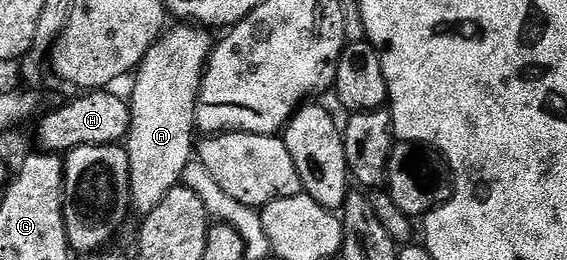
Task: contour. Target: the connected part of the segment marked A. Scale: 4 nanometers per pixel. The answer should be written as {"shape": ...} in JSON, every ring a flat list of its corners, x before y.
{"shape":[[186,23,178,28,168,30,149,47,140,63,134,78,132,95,128,97,131,109,130,129,126,136,126,150,130,161,130,207,137,216,149,215,166,197,171,187,180,183,180,177,188,162,194,157,194,139,192,131,196,127,196,98,200,92,204,68,211,55,214,39,207,30]]}

